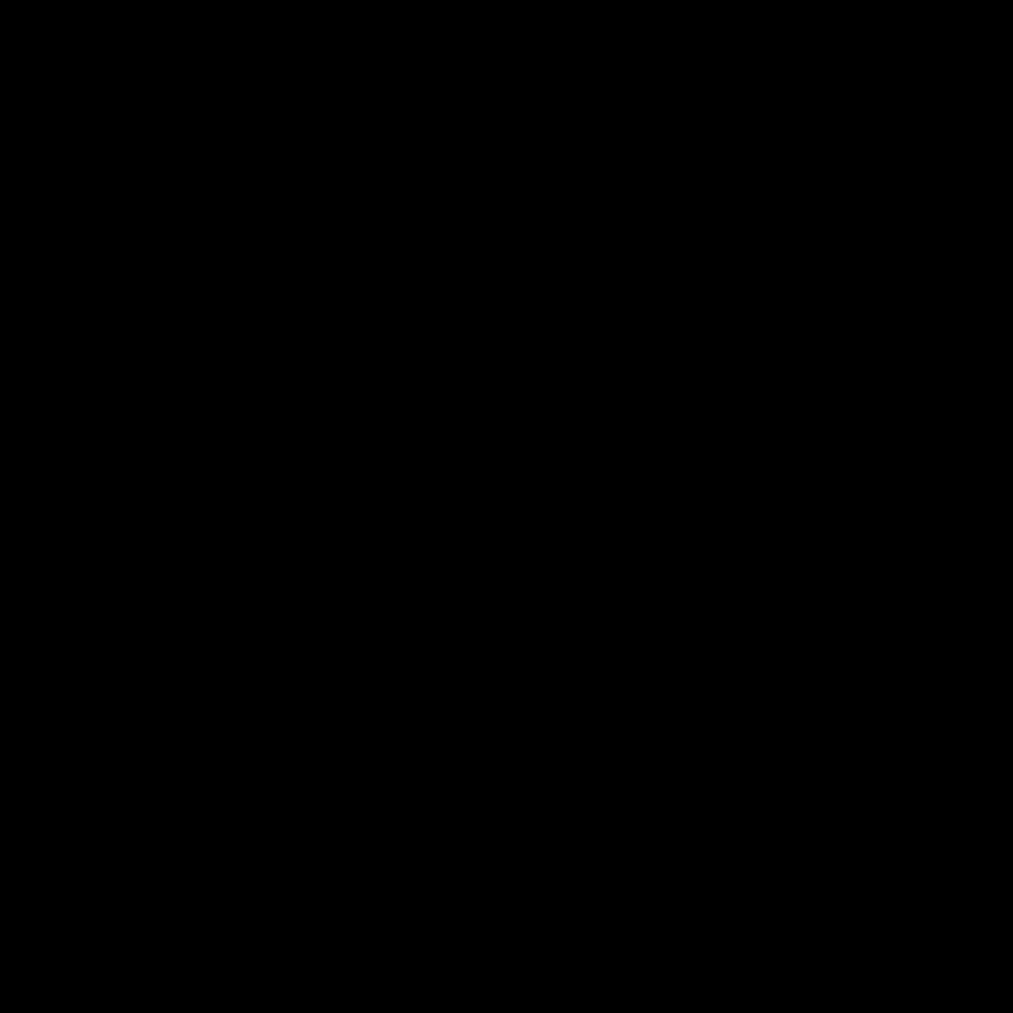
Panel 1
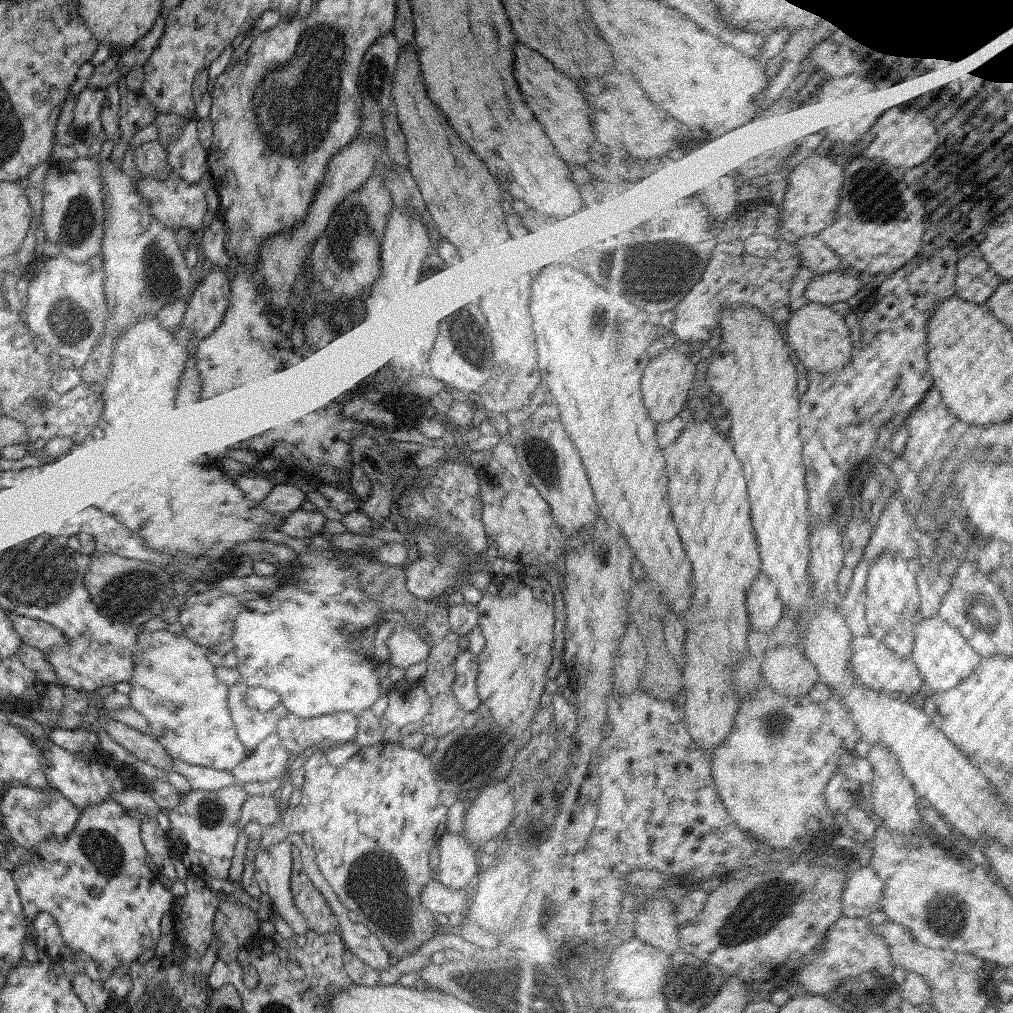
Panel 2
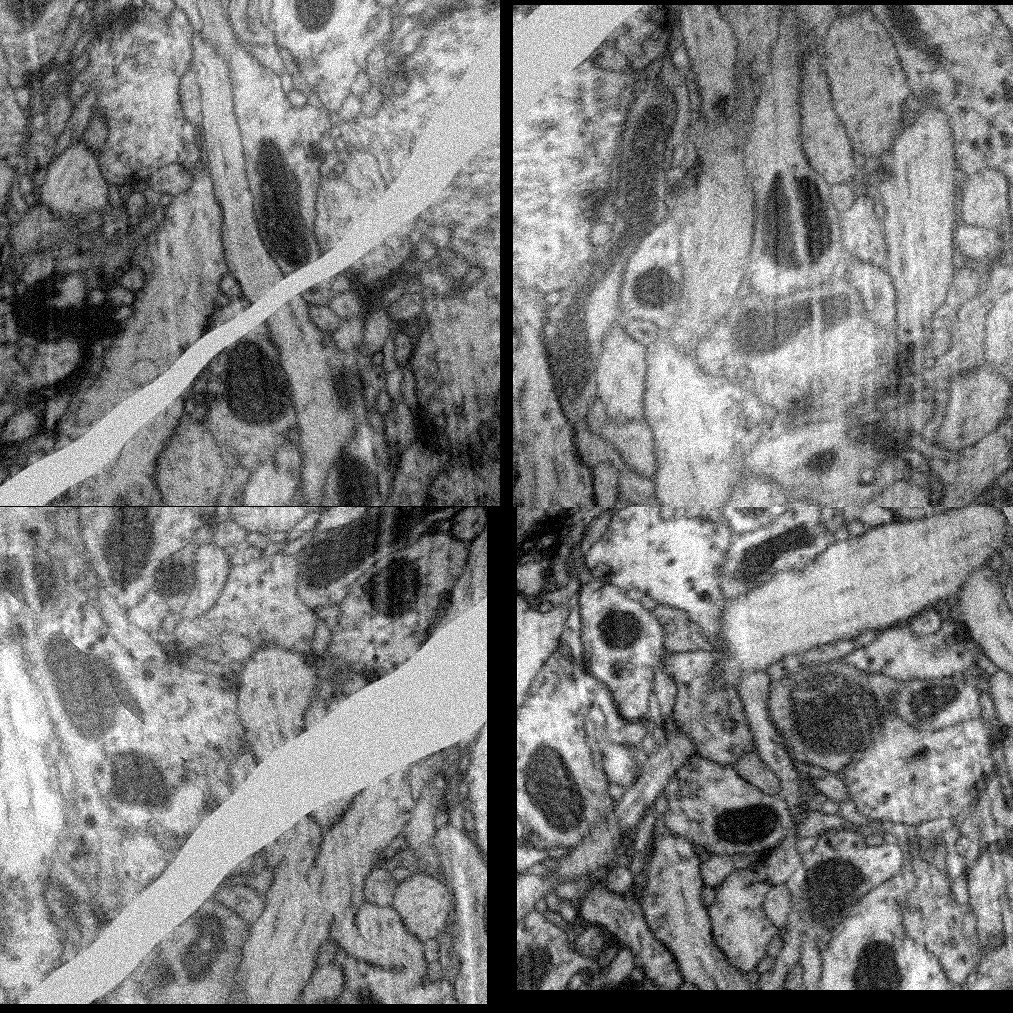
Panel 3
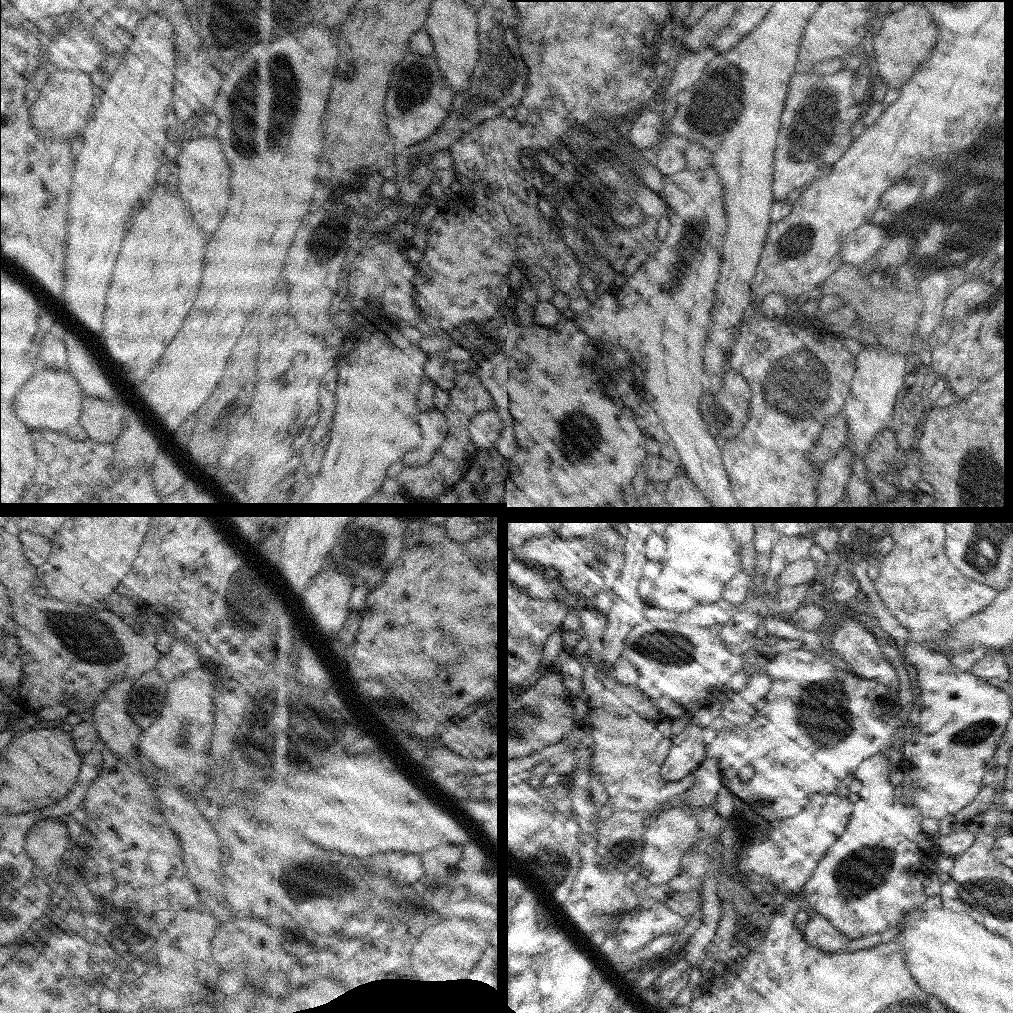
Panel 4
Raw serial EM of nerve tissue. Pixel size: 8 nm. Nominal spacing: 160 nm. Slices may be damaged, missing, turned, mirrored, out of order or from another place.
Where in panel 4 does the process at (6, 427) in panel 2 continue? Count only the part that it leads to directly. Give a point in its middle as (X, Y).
(894, 317)

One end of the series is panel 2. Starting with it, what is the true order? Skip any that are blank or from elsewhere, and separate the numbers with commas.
2, 4, 3

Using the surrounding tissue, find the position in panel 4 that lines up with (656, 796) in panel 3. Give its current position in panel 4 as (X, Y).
(732, 689)

